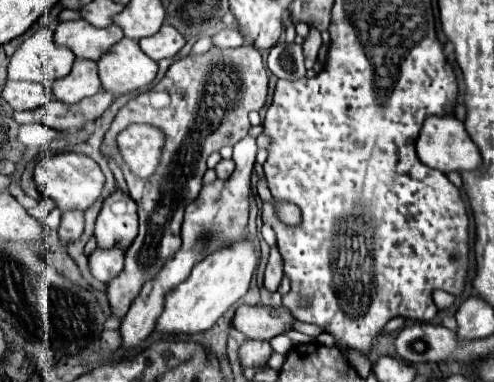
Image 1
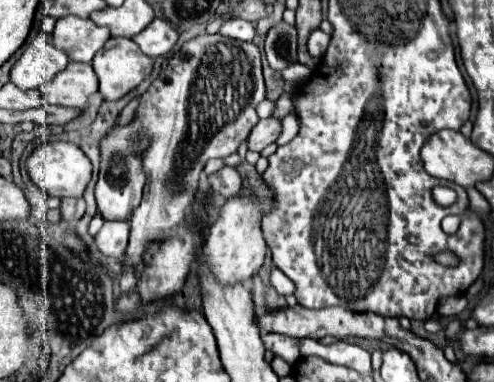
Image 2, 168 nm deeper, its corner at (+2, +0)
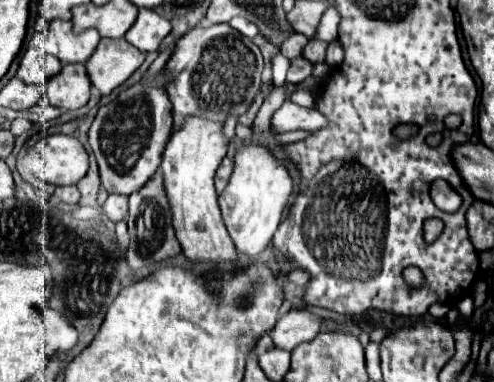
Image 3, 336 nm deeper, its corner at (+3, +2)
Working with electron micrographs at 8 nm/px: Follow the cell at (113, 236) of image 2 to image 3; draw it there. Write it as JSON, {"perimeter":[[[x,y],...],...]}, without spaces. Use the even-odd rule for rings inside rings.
{"perimeter":[[[108,195],[106,203],[102,205],[102,213],[108,221],[118,223],[122,219],[128,217],[128,197],[120,197],[120,195]]]}

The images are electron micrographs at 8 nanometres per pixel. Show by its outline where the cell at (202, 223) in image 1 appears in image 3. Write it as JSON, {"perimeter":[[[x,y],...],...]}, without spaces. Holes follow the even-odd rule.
{"perimeter":[[[286,99],[284,105],[272,117],[272,127],[278,133],[286,133],[286,131],[294,131],[294,129],[316,131],[316,129],[322,129],[326,123],[328,121],[324,121],[324,115],[316,107],[306,109],[306,107],[292,103],[290,99]]]}

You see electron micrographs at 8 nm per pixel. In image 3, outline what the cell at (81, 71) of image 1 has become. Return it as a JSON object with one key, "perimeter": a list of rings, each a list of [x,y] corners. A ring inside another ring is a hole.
{"perimeter":[[[64,65],[58,75],[46,83],[50,105],[68,111],[80,109],[90,99],[90,79],[84,65]]]}

